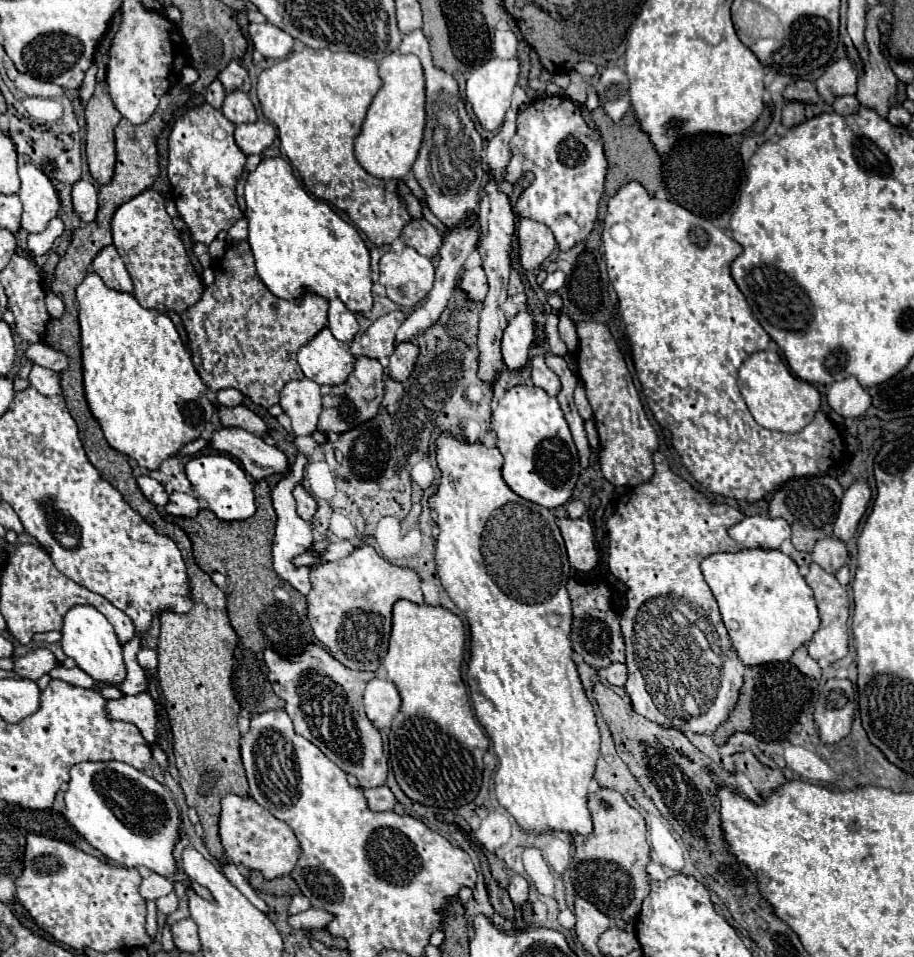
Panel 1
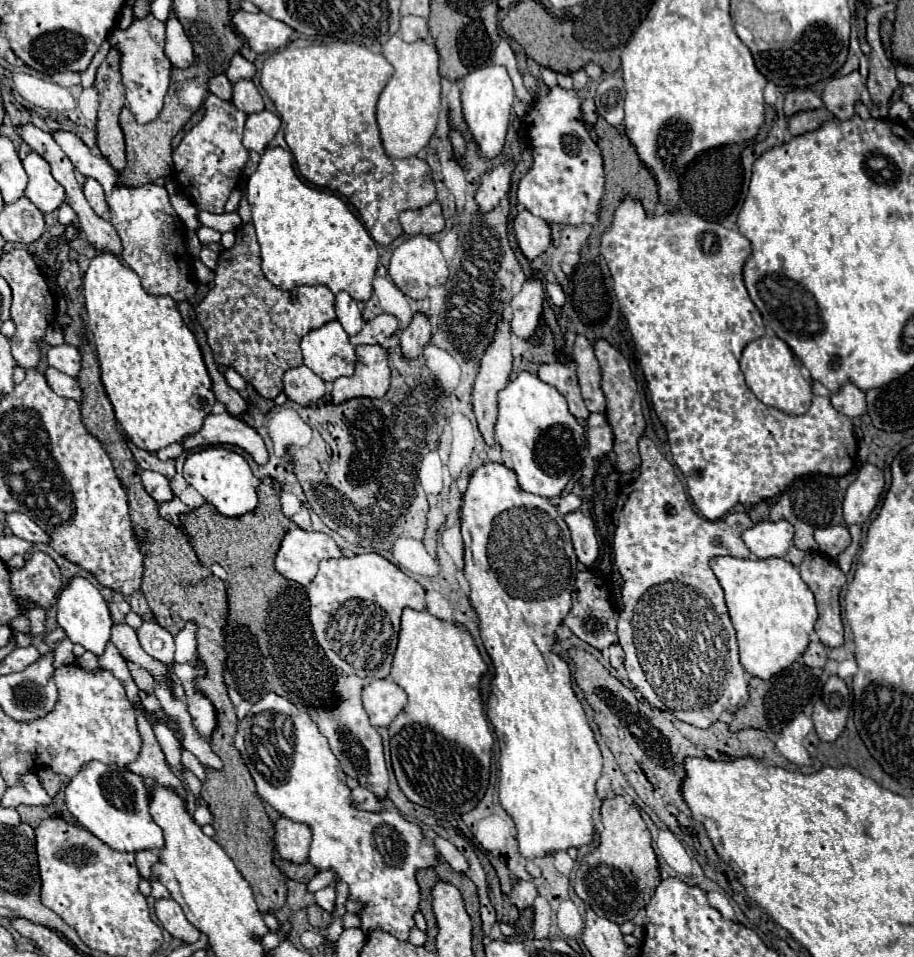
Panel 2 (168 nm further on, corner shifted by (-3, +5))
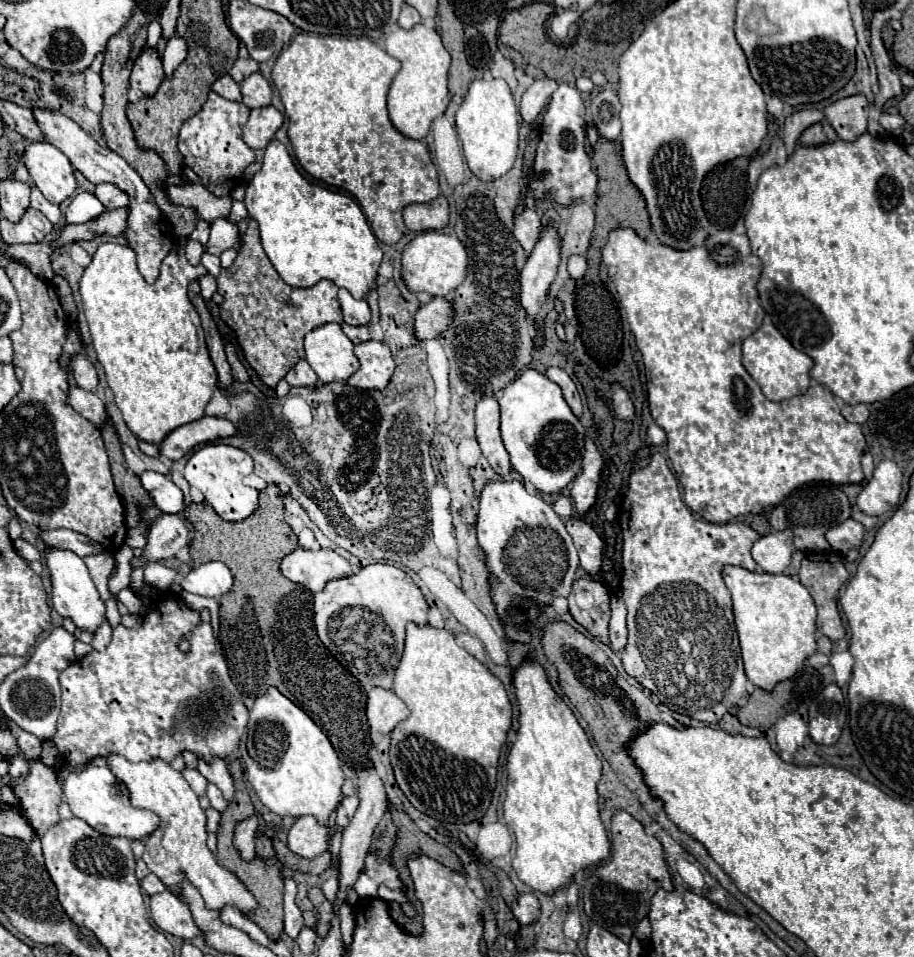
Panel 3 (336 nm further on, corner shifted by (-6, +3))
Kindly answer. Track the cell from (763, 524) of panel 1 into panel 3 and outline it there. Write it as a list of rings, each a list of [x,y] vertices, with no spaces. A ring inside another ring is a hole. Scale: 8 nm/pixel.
[[[772,531],[754,543],[752,557],[764,573],[782,573],[790,565],[794,551],[792,541],[792,531]]]

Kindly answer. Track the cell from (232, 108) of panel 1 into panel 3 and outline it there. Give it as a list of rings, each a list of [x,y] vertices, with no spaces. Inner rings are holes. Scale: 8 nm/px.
[[[252,73],[250,77],[246,77],[240,83],[240,91],[242,91],[242,103],[248,109],[260,109],[270,105],[272,101],[272,89],[268,85],[268,81],[260,75],[260,73]]]

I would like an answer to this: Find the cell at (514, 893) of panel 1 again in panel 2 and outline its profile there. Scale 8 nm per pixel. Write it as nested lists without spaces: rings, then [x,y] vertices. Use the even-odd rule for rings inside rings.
[[[519,881],[519,883],[513,887],[511,895],[509,895],[511,903],[513,903],[519,911],[531,907],[533,901],[535,901],[535,897],[537,897],[537,889],[535,889],[535,885],[533,885],[531,881]]]

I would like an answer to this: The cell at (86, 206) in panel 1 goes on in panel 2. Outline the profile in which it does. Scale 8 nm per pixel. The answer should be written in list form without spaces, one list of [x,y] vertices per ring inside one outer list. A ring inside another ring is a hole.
[[[87,179],[85,187],[83,187],[83,193],[85,193],[89,205],[93,207],[93,211],[95,211],[99,217],[103,217],[105,221],[111,221],[111,211],[109,211],[107,197],[105,197],[105,193],[103,193],[101,183],[95,181],[95,179]]]

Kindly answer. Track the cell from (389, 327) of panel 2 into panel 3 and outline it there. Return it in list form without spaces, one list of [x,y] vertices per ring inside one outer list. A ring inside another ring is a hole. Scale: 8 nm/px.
[[[342,323],[342,331],[346,333],[346,337],[348,337],[354,345],[364,343],[364,341],[368,341],[368,339],[370,339],[370,331],[368,331],[368,327],[366,327],[366,325],[364,325],[364,327],[352,327],[352,325]]]

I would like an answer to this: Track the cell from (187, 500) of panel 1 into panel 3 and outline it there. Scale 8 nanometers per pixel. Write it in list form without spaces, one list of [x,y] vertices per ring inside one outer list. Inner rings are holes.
[[[162,515],[154,521],[148,531],[148,543],[144,547],[142,559],[132,559],[132,567],[142,567],[150,561],[160,561],[166,557],[176,557],[182,547],[188,545],[190,533],[180,515]]]

